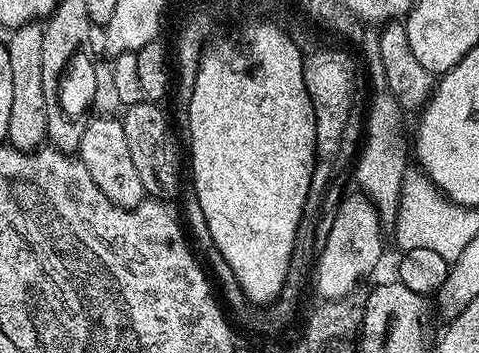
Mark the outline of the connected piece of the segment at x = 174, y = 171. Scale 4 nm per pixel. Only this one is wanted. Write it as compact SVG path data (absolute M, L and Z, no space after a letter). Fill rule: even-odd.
M144 100L128 106L124 110L125 117L120 118L131 159L135 162L135 171L139 171L145 192L153 199L169 199L165 197L175 196L181 185L181 161L177 158L177 145L169 134L169 121L161 108L160 104Z

